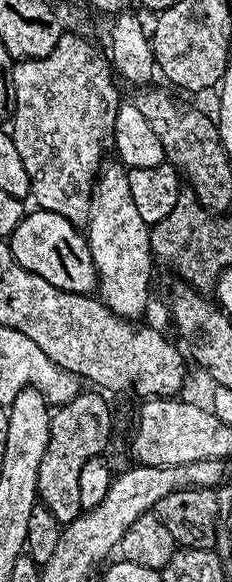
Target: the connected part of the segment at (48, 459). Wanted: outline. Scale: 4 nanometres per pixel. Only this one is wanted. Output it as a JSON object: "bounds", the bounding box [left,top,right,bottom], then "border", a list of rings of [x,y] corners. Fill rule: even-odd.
{"bounds":[37,391,113,526],"border":[[[78,391],[74,400],[60,405],[52,413],[47,450],[43,453],[43,462],[39,462],[37,495],[43,507],[63,526],[83,511],[79,502],[79,473],[83,471],[83,465],[106,451],[104,448],[113,432],[113,416],[104,400],[106,397],[100,391],[89,391],[93,392]]]}

